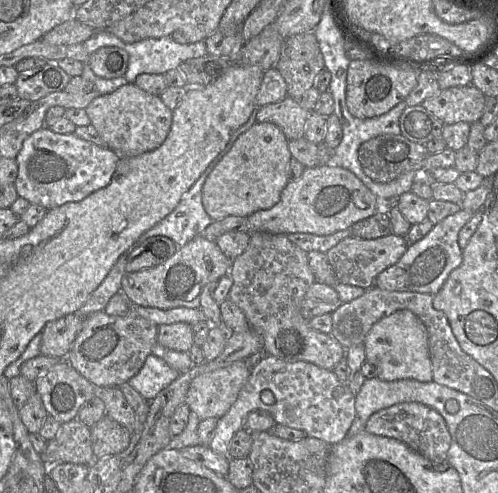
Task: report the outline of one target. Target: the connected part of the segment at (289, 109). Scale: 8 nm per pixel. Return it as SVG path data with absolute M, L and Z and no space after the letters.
M285 97L282 101L267 104L256 113L257 123L273 123L288 140L304 137L304 126L311 111L303 109L298 100Z

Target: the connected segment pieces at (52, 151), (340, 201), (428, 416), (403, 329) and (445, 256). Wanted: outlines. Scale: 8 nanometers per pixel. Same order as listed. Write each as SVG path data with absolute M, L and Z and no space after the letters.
M47 127L33 132L23 142L15 160L18 174L14 182L18 197L47 210L78 202L106 187L121 156L108 147L80 139L74 134L58 134Z
M319 165L305 168L301 177L289 181L282 190L279 202L267 210L259 210L247 217L252 232L270 234L309 233L318 236L331 235L345 230L366 219L382 208L382 202L351 171L337 166Z
M418 402L400 403L374 413L367 420L364 430L374 435L399 440L437 464L446 462L451 445L451 435L443 416L435 409Z
M398 310L375 323L364 340L364 347L366 362L376 368L380 380L433 381L428 332L424 323L410 310Z
M461 209L434 225L426 236L407 248L397 263L377 276L374 286L387 291L411 291L434 296L449 274L462 263L462 249L458 243L458 235L474 213Z

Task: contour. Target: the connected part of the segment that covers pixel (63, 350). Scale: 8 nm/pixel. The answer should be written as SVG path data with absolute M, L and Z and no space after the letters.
M77 311L58 320L48 322L41 332L40 355L66 359L82 328L84 319Z

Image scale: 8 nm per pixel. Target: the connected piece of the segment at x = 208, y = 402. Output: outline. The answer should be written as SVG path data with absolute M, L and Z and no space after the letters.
M244 360L195 377L187 392L185 404L201 420L221 418L236 402L251 374Z

